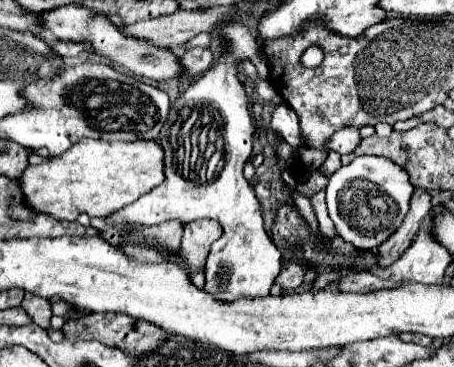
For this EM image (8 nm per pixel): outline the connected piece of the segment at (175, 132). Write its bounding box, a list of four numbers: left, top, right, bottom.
[104,19,282,301]

